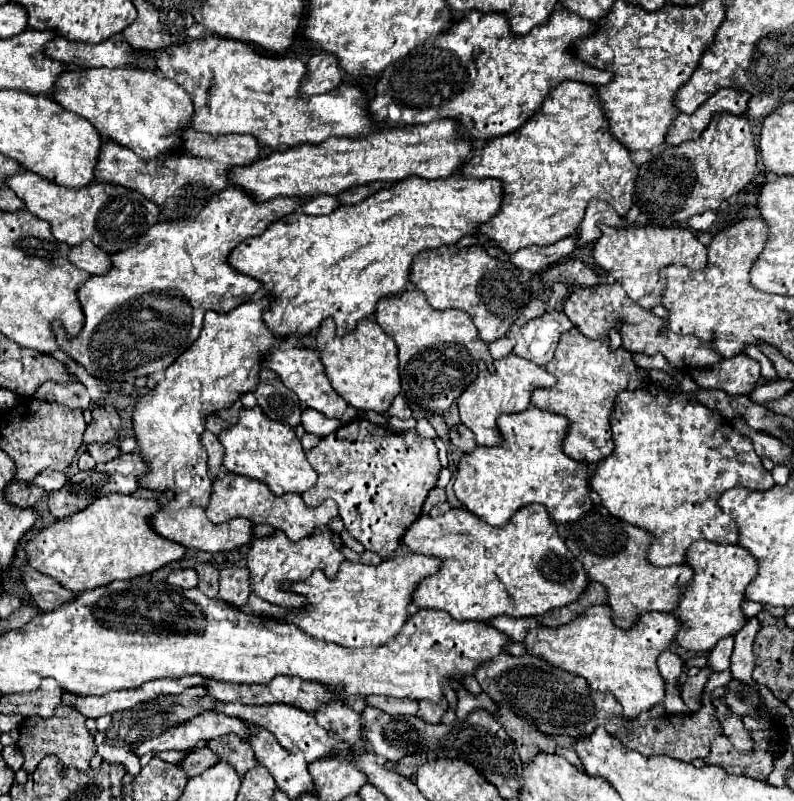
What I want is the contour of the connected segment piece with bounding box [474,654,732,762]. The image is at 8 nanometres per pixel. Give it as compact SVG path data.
M502 654L494 658L490 664L476 670L476 680L482 690L494 702L506 702L514 714L526 718L532 726L536 726L544 734L552 736L580 736L590 734L596 726L604 726L612 736L622 740L624 746L640 752L642 756L666 754L678 758L682 762L692 762L694 758L706 758L710 754L710 746L716 736L722 736L722 724L718 722L716 708L712 705L712 692L715 688L725 686L731 679L730 670L714 672L708 678L702 697L702 706L692 714L668 714L662 718L650 718L649 713L641 712L636 718L626 718L622 714L622 706L614 700L610 692L594 692L586 686L584 678L574 674L566 674L566 670L558 670L550 666L544 658L526 656L510 656Z

